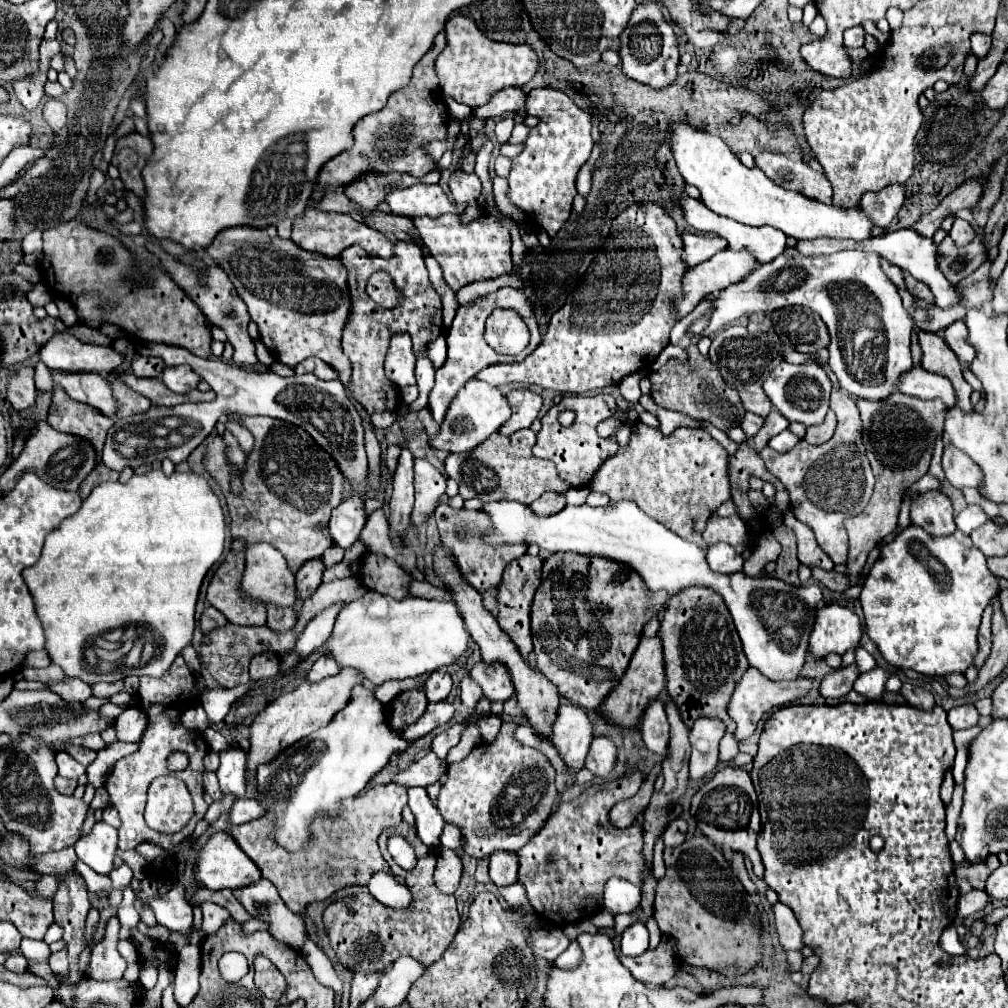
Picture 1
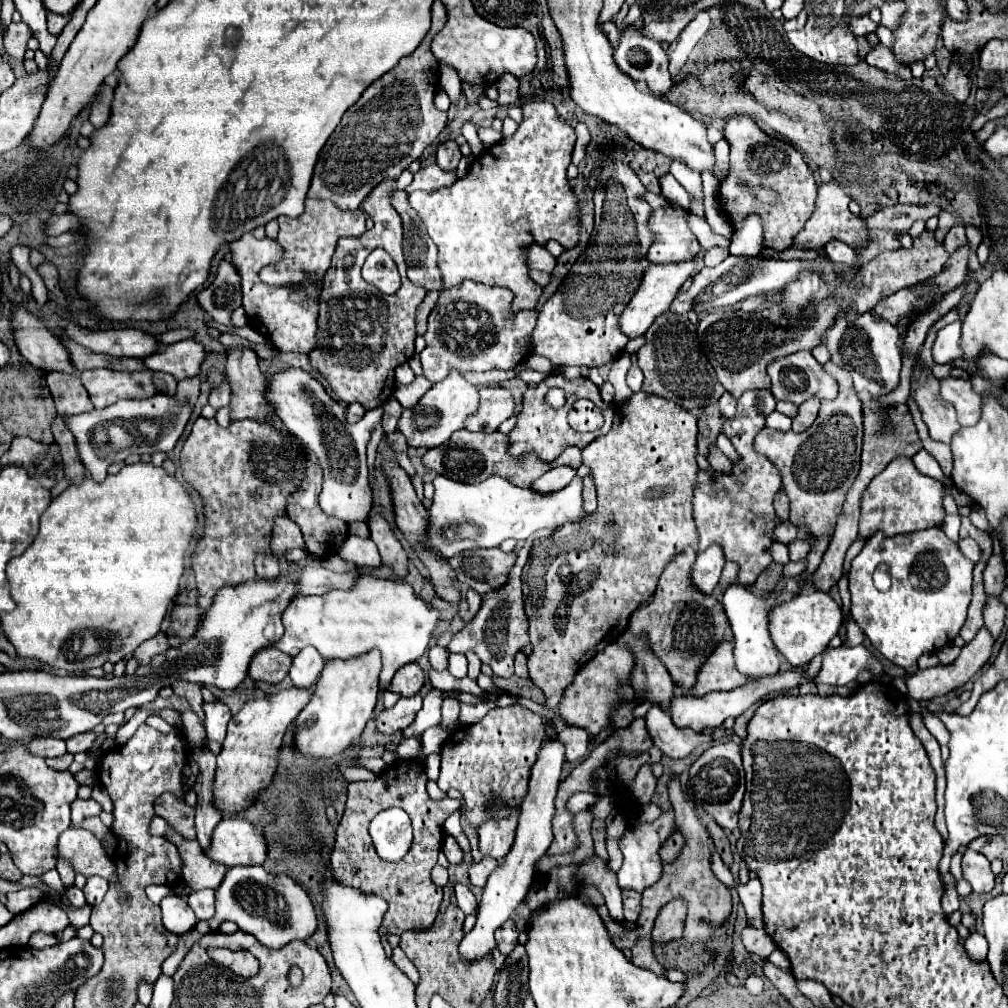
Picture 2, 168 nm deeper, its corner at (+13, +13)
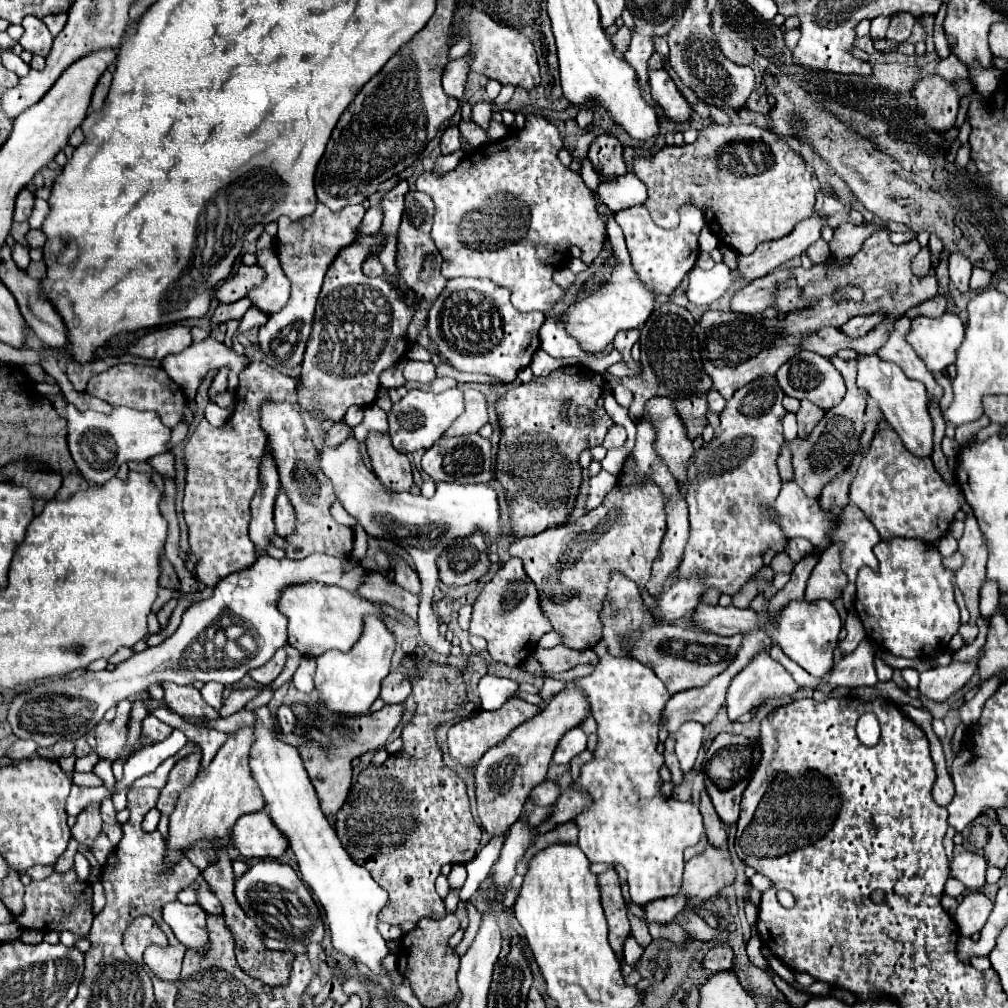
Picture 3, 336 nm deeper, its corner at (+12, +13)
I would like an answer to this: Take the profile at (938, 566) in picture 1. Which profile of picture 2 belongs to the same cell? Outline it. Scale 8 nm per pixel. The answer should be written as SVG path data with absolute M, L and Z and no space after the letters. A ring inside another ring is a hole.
M941 527L895 537L877 533L865 541L865 547L851 565L851 615L881 655L903 667L907 673L915 673L917 659L923 653L935 653L941 647L951 645L961 625L965 623L967 607L971 601L971 573L973 563L961 555L957 543L949 541Z

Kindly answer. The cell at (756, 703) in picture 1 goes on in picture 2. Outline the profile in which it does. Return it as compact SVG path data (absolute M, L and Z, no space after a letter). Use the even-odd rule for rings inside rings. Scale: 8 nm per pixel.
M723 641L713 649L713 653L705 659L701 669L697 671L693 695L701 697L711 691L729 691L729 689L735 689L737 685L745 685L745 683L749 683L749 679L745 679L735 669L733 643Z

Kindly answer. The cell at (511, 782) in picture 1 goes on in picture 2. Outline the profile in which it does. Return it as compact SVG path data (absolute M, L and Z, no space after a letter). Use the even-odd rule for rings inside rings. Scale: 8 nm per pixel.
M523 705L495 707L481 721L469 725L469 733L463 731L445 741L437 785L441 789L453 787L461 791L467 803L467 817L475 827L489 817L505 817L513 813L525 797L529 773L545 735L547 723L539 713L533 713Z

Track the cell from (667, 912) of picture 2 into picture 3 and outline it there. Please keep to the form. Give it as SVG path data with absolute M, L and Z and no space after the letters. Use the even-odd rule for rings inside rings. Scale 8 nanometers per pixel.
M708 845L702 855L692 857L684 867L680 893L692 895L684 911L692 909L692 901L694 905L702 905L706 899L714 897L720 889L732 885L734 875L736 871L732 867L728 849L726 847L714 849L712 845Z

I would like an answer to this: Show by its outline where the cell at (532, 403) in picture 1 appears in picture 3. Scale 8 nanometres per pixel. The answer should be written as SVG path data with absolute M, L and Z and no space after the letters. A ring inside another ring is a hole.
M466 389L464 399L466 399L466 409L454 421L454 425L450 425L446 435L470 435L488 423L488 405L484 393L476 389Z

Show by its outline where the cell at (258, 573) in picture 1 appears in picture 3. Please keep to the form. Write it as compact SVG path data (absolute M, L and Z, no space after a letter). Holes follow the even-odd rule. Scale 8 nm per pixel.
M366 569L364 571L364 579L358 585L356 593L368 601L376 601L376 603L388 603L404 613L408 613L412 619L416 619L418 613L418 595L406 593L402 587L398 587L396 583L390 583L384 573L380 573L378 569Z

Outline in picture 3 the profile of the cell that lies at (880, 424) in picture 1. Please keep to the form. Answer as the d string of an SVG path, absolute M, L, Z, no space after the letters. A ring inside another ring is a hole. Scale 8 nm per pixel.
M834 543L822 553L818 565L814 567L808 579L806 601L818 601L818 599L834 601L842 595L848 577L840 567L840 551L842 551L842 543Z

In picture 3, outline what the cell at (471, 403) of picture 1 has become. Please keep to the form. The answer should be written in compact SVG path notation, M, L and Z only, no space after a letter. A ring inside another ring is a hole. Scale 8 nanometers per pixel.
M458 387L442 391L442 393L420 391L420 389L408 391L406 397L394 403L392 411L388 413L388 423L390 423L388 433L392 437L394 449L398 449L400 453L430 449L446 433L446 429L454 423L454 419L462 413L462 409L464 409L464 393Z

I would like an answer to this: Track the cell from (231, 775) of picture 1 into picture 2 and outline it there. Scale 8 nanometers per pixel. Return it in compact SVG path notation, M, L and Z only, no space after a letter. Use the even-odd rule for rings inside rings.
M205 701L203 703L205 711L205 727L207 727L207 737L209 741L223 741L225 739L225 729L231 719L231 711L223 701Z

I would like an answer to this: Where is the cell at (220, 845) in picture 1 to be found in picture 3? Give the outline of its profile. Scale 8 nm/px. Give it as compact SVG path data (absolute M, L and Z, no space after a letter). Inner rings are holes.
M264 811L242 815L232 829L232 845L246 859L278 859L286 847L286 837L274 829Z

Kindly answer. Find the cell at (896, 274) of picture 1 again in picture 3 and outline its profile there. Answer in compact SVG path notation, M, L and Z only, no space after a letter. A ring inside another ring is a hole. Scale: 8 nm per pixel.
M812 215L806 221L800 221L794 231L782 239L766 241L750 255L738 255L738 273L748 281L768 275L782 263L788 263L800 257L812 243L822 237L822 227L828 225L826 215Z

